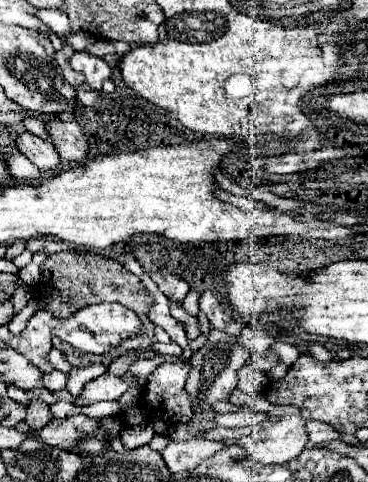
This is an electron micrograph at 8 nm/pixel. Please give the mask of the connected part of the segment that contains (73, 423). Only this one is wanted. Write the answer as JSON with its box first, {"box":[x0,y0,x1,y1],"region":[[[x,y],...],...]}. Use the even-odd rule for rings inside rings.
{"box":[36,415,106,451],"region":[[[74,415],[68,419],[52,419],[44,429],[36,433],[46,445],[60,447],[66,451],[70,451],[72,445],[76,445],[76,441],[84,439],[86,435],[106,437],[106,433],[100,429],[98,419],[90,419],[86,415]]]}

